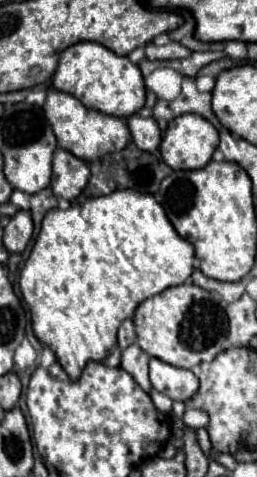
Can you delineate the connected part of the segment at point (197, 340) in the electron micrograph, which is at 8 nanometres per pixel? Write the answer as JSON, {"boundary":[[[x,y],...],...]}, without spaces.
{"boundary":[[[182,283],[170,287],[138,305],[134,315],[138,345],[150,355],[174,367],[192,369],[202,361],[212,361],[226,349],[228,317],[224,309],[214,305],[212,293],[196,287],[194,283]]]}

